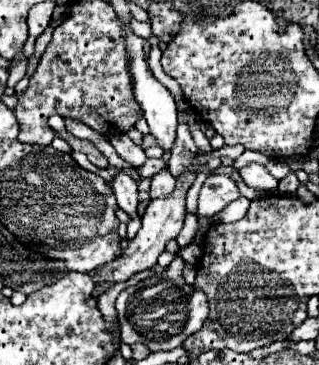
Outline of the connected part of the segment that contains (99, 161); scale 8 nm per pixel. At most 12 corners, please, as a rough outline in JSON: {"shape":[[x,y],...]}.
{"shape":[[78,138],[68,144],[84,152],[98,168],[110,168],[108,158],[90,142]]}

